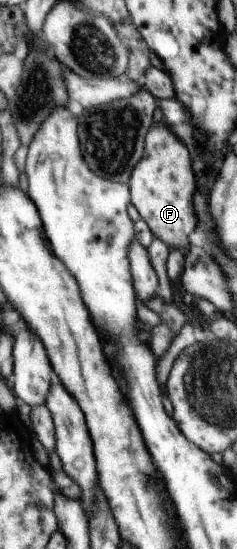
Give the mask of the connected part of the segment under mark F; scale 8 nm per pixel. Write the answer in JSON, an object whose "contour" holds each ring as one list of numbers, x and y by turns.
{"contour":[[158,119,147,133,145,156,135,165,127,182,130,186,131,204,140,218,145,221,153,236,171,249,187,246,187,236,197,222,192,207,195,179,191,159,191,152,178,136]]}

